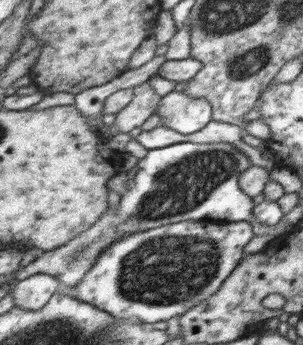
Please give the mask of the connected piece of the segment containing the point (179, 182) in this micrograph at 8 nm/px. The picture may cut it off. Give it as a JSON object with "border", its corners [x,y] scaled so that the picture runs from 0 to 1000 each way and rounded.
{"border":[[[604,412],[495,435],[419,499],[426,551],[389,600],[363,603],[327,643],[254,690],[182,725],[149,728],[53,797],[83,812],[112,794],[182,797],[198,823],[248,829],[274,812],[340,728],[376,701],[459,670],[498,667],[597,641],[822,641],[838,626],[842,586],[789,530],[795,504],[828,487],[828,464],[752,414],[657,417]]]}

